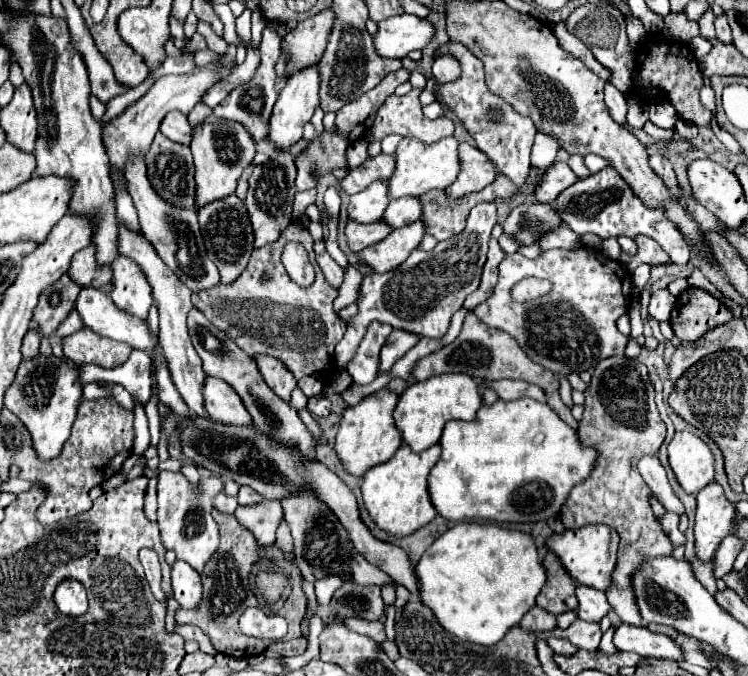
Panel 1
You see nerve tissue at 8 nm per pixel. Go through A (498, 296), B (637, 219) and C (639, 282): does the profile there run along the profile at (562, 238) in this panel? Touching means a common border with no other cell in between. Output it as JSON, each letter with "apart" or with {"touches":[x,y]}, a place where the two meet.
{"A":{"touches":[562,248]},"B":{"touches":[572,229]},"C":"apart"}

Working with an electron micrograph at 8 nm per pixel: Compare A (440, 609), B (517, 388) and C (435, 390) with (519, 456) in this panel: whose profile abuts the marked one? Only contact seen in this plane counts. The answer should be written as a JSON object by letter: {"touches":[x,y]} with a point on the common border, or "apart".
{"A":{"touches":[478,521]},"B":{"touches":[521,398]},"C":{"touches":[459,419]}}

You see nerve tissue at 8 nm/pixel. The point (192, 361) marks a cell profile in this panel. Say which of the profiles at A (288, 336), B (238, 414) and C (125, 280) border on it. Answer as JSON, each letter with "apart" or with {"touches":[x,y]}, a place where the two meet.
{"A":{"touches":[191,300]},"B":{"touches":[203,396]},"C":{"touches":[142,272]}}

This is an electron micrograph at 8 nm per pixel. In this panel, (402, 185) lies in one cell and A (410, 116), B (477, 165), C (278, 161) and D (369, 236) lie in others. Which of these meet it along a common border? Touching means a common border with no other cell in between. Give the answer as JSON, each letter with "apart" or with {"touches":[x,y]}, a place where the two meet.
{"A":{"touches":[425,142]},"B":{"touches":[460,167]},"C":"apart","D":"apart"}

